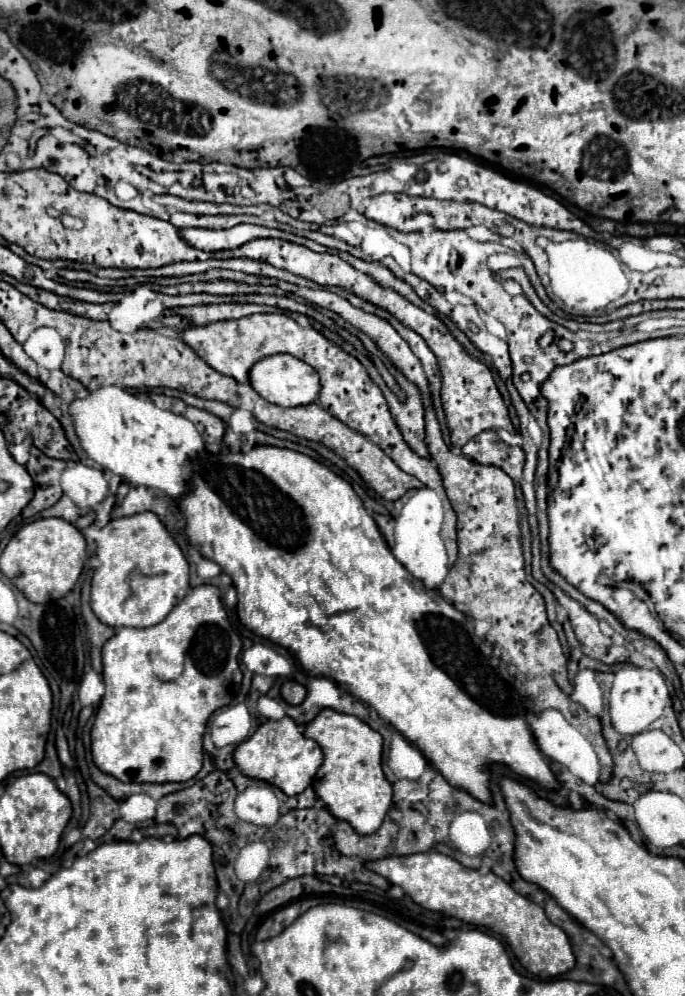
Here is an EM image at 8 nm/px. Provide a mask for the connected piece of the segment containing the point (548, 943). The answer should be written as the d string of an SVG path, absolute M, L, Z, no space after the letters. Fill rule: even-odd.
M431 851L379 859L379 863L371 863L371 869L389 879L393 885L399 885L417 905L499 933L513 949L519 963L539 979L555 979L571 971L577 963L563 929L553 925L537 903L513 891L495 873L481 875L475 869L465 869L459 861L447 855Z

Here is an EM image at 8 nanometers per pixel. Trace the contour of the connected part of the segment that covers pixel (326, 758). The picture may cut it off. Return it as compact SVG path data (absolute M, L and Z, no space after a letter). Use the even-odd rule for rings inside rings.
M323 709L305 725L305 737L317 741L323 751L323 765L313 779L313 791L327 805L331 815L347 821L359 835L371 835L383 823L391 805L391 783L381 769L383 737L353 715Z

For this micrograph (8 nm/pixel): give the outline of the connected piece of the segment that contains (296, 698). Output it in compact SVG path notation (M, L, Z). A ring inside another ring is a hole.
M289 679L289 681L285 681L285 683L281 685L281 697L283 697L289 705L299 705L299 703L303 703L305 693L307 693L305 687L303 687L301 683L293 681L293 679Z

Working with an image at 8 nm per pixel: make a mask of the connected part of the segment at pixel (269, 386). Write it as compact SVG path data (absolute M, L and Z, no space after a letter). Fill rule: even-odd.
M269 355L259 359L249 371L251 387L269 403L281 407L297 407L315 403L319 399L319 375L307 363L295 359L293 355Z

